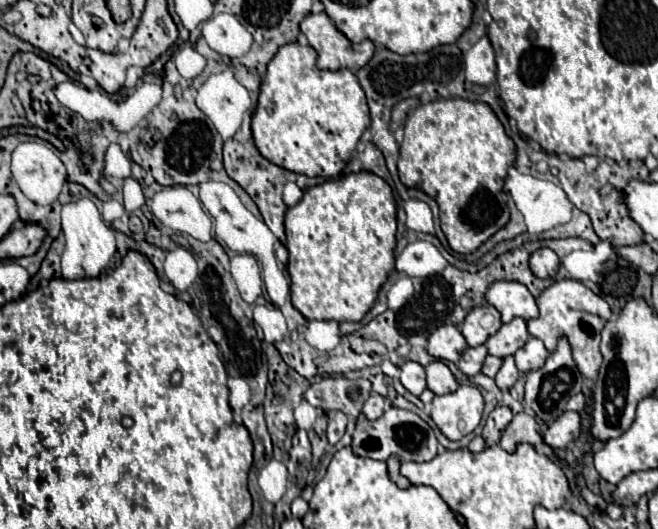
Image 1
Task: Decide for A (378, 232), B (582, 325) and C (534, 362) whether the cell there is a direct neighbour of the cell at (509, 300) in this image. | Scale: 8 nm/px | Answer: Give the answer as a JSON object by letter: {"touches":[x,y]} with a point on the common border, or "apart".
{"A":"apart","B":{"touches":[538,311]},"C":"apart"}

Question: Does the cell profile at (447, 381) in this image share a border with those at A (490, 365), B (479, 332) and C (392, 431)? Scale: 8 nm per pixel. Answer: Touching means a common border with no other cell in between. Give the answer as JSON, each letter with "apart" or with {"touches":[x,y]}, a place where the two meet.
{"A":"apart","B":"apart","C":"apart"}

